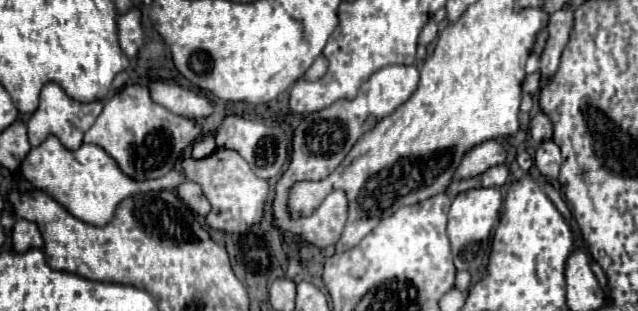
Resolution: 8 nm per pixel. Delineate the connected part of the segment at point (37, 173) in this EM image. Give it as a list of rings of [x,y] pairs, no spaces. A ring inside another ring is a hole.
[[[49,135],[39,147],[33,147],[29,155],[17,169],[17,175],[29,181],[35,189],[51,195],[57,203],[63,203],[71,215],[91,223],[95,227],[103,227],[113,219],[115,207],[125,197],[145,193],[145,191],[159,191],[159,189],[175,189],[185,181],[181,171],[171,171],[161,179],[153,181],[135,181],[121,173],[117,163],[97,145],[83,143],[79,149],[69,151],[61,145],[55,135]]]

